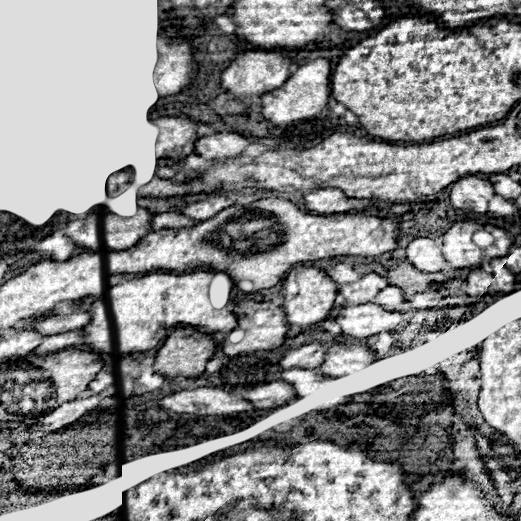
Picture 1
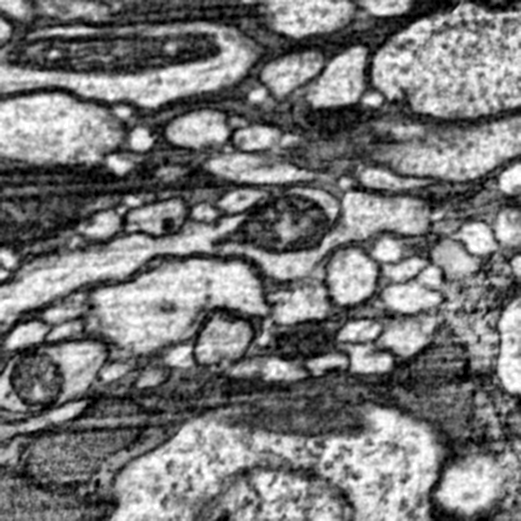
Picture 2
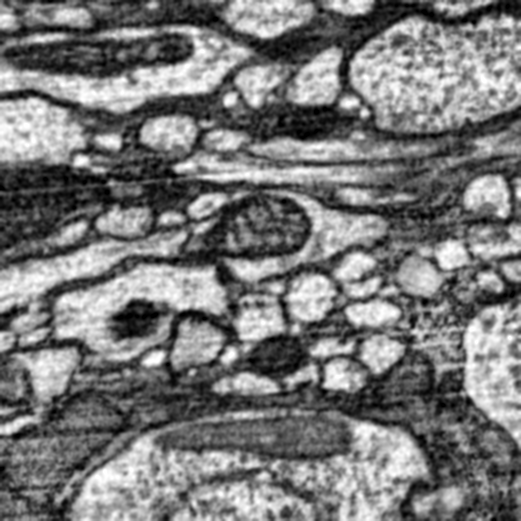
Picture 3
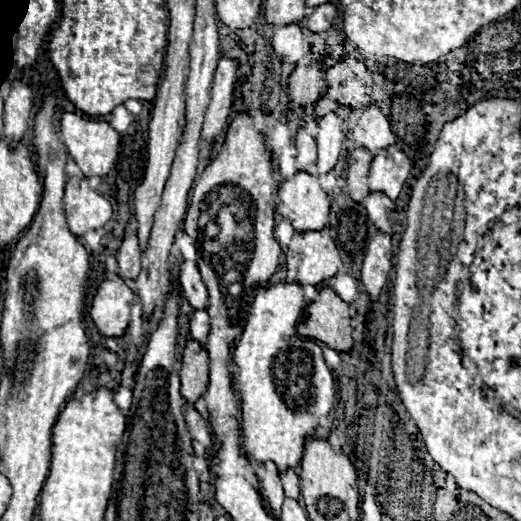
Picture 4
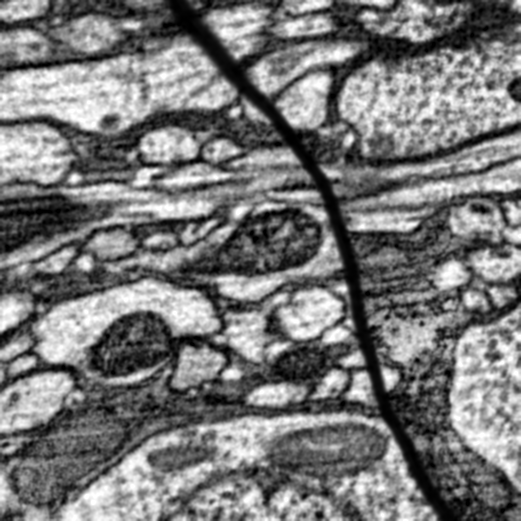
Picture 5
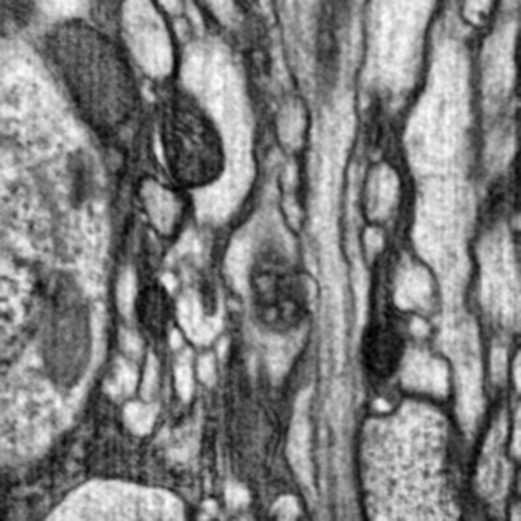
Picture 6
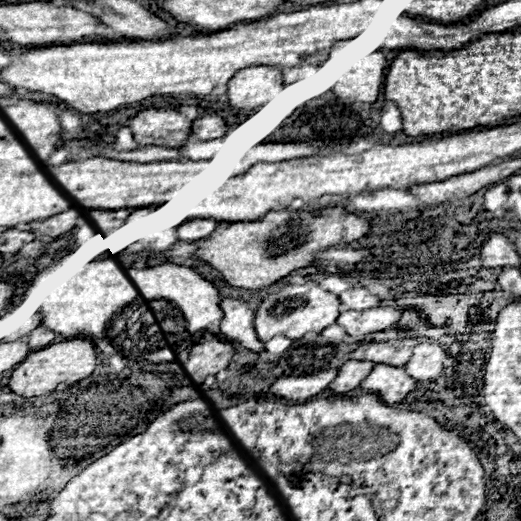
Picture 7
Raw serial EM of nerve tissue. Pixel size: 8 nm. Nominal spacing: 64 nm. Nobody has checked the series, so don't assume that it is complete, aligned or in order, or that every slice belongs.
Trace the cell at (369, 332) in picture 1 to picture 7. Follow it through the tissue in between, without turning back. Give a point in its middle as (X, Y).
(358, 323)

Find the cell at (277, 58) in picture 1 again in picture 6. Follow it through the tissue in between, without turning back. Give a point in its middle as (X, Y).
(412, 291)

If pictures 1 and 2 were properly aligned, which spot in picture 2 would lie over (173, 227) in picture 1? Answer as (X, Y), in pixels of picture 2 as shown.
(215, 217)

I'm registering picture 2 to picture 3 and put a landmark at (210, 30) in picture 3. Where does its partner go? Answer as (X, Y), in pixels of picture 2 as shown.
(236, 27)

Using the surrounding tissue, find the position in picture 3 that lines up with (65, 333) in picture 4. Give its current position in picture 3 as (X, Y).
(129, 90)

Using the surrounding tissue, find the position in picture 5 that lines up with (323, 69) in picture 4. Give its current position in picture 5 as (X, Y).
(424, 316)

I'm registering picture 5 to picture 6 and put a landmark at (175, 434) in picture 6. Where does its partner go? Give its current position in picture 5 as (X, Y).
(396, 343)

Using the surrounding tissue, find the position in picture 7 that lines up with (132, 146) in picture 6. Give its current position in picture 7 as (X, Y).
(168, 379)

